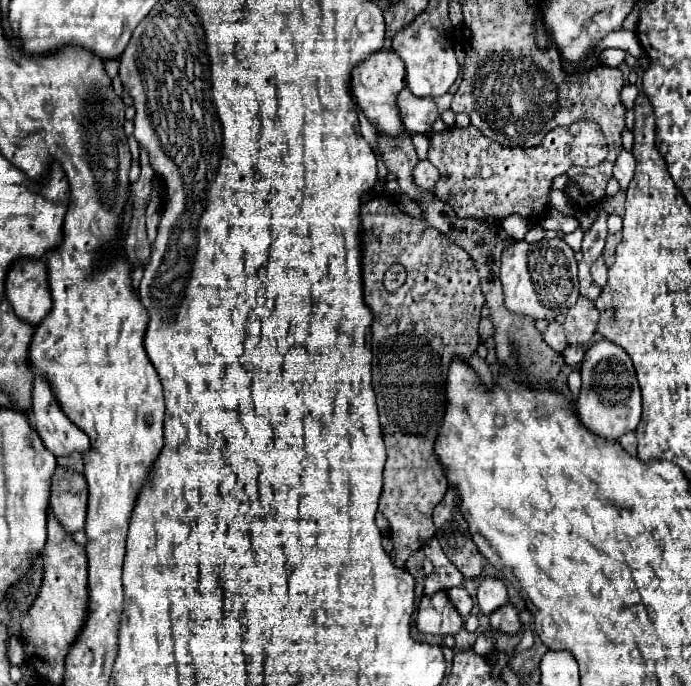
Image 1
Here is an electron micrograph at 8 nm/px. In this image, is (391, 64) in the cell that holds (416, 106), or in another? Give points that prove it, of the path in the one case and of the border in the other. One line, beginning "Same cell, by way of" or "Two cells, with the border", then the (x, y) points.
Two cells, with the border (406, 132), (405, 126), (402, 126), (401, 114), (399, 111), (399, 106), (397, 105), (397, 97), (404, 88), (407, 88)

